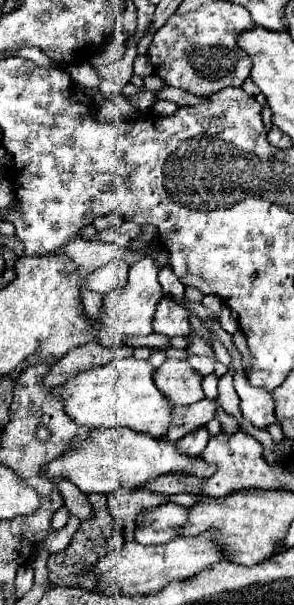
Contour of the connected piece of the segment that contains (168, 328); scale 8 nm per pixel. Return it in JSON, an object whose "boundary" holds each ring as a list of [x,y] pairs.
{"boundary":[[[162,297],[152,319],[152,327],[156,333],[162,333],[166,337],[176,335],[186,337],[190,333],[190,313],[184,309],[184,305],[176,303],[172,297]]]}

